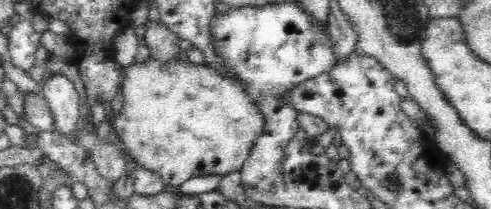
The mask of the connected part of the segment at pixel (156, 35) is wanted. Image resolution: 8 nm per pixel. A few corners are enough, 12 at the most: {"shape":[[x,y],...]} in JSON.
{"shape":[[146,21],[143,43],[162,64],[178,61],[181,39],[157,21]]}

